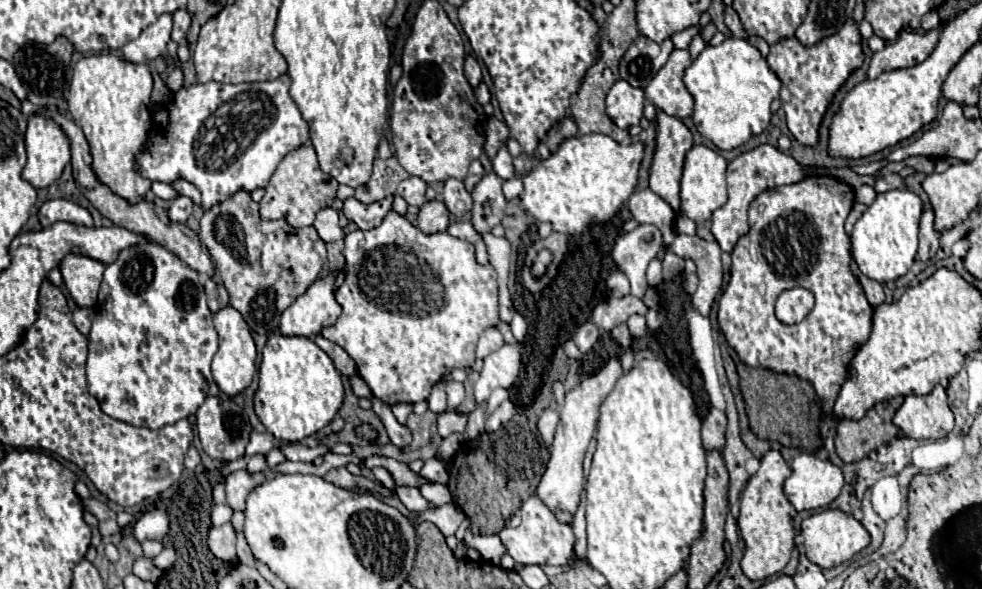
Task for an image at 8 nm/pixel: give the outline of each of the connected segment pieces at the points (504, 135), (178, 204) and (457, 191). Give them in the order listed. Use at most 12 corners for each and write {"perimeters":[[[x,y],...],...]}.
{"perimeters":[[[494,116],[486,124],[486,152],[494,158],[508,128]],[[178,196],[168,210],[172,222],[186,222],[192,200]],[[446,180],[442,196],[456,218],[474,206],[464,182]]]}

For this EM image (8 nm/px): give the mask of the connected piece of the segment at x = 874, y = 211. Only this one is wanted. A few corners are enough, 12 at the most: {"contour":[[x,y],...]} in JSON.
{"contour":[[876,196],[852,230],[862,274],[892,282],[910,270],[922,202]]}

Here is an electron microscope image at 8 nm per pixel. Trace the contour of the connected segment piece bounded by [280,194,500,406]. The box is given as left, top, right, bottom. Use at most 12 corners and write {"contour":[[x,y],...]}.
{"contour":[[396,194],[282,312],[390,406],[470,368],[500,320],[474,244]]}

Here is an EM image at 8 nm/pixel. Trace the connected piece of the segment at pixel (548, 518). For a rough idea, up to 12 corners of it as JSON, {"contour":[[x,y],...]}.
{"contour":[[532,494],[500,530],[516,564],[574,566],[572,524]]}

